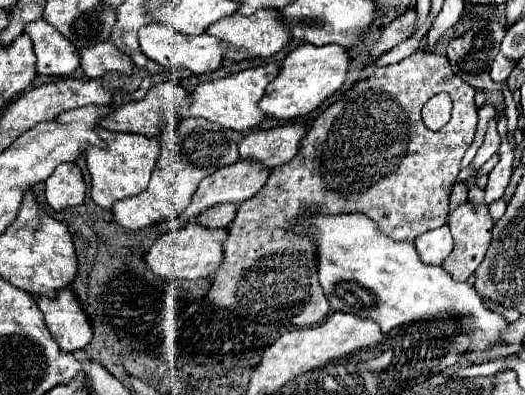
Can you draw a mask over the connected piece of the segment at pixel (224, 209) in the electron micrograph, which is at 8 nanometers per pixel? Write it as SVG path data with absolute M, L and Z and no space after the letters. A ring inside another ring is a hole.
M220 204L212 206L212 210L206 210L198 216L198 224L208 228L228 228L236 216L238 206L236 204Z

